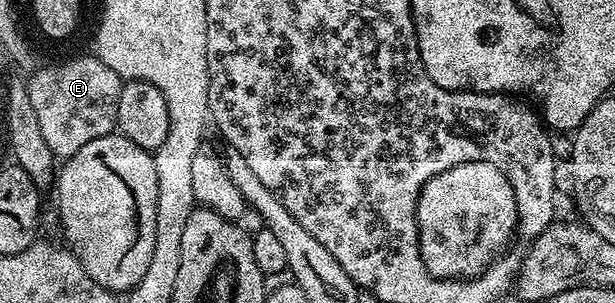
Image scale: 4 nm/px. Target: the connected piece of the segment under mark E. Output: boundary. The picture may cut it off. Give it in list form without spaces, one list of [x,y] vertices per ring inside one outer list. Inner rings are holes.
[[[94,54],[79,55],[64,63],[47,63],[32,72],[25,84],[41,134],[60,160],[65,161],[77,153],[81,145],[89,145],[89,141],[97,141],[97,137],[105,137],[116,130],[117,101],[124,80]]]

